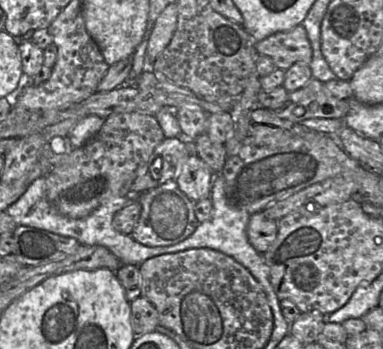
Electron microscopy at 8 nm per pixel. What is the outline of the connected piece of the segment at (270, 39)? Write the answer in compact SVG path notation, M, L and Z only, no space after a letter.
M302 25L274 33L255 42L254 47L259 55L269 56L276 68L284 71L298 62L309 65L313 55L306 29Z

